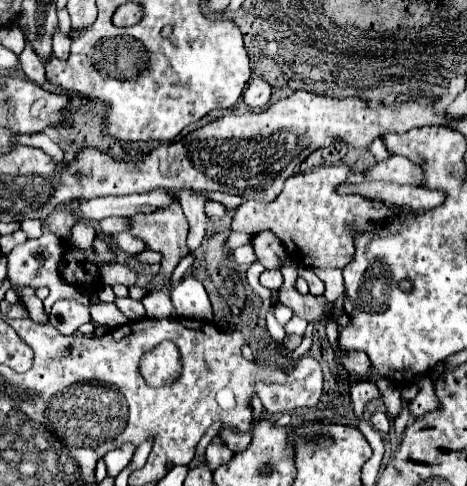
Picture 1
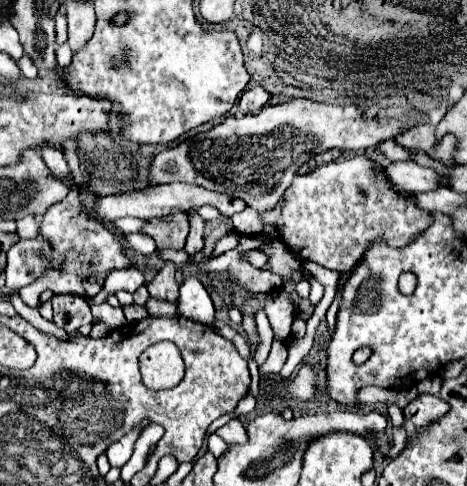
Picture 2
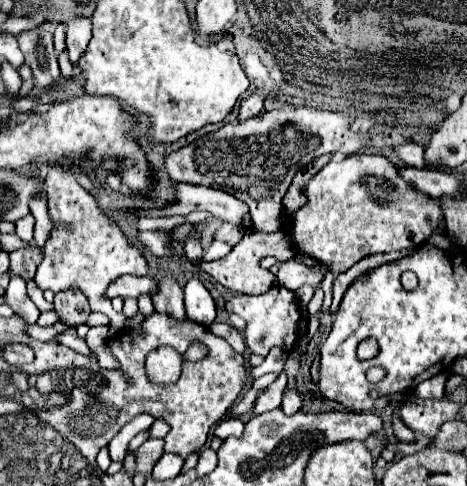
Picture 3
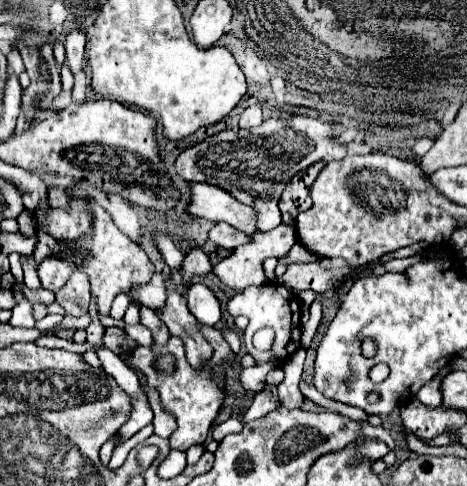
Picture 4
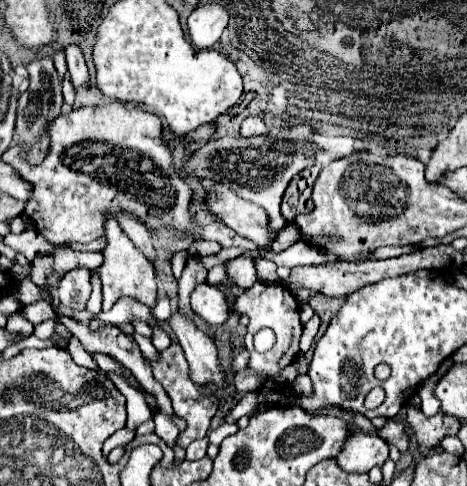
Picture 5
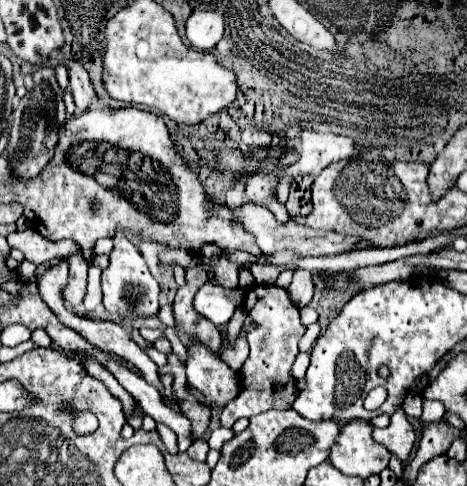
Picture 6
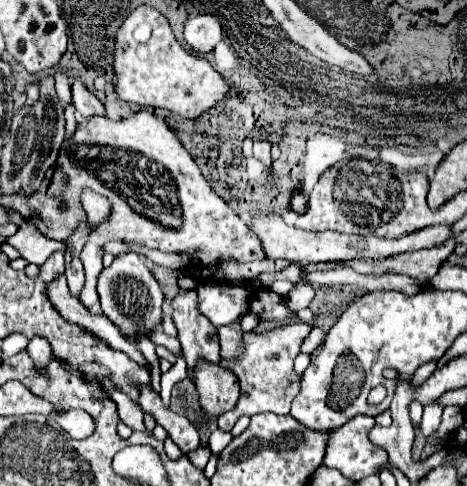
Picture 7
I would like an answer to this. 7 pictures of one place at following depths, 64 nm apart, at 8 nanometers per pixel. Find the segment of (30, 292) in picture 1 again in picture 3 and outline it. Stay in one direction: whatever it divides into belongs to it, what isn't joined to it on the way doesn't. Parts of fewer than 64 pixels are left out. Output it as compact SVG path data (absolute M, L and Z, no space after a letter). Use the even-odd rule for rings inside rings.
M50 164L46 174L48 186L48 212L52 220L52 232L44 246L44 260L36 272L36 286L40 290L60 292L64 288L80 288L94 312L102 312L112 318L110 300L104 300L108 284L122 274L146 276L146 260L142 252L120 232L112 218L100 212L96 200L76 182L70 168Z

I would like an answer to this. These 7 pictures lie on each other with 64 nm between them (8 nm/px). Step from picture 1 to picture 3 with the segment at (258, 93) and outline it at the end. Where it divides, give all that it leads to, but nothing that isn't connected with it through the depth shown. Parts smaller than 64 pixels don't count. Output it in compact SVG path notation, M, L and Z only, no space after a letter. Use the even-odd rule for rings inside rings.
M248 94L242 104L240 104L240 112L238 112L238 118L240 120L246 120L250 116L256 116L262 112L262 106L264 106L264 96L260 94Z

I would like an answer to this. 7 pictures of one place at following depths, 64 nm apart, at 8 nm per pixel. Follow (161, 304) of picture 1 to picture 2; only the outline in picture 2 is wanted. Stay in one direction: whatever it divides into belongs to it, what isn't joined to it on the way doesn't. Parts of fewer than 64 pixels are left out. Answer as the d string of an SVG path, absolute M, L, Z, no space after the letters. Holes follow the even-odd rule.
M149 297L146 308L149 315L153 316L172 316L177 313L177 308L174 304L157 300L153 297Z

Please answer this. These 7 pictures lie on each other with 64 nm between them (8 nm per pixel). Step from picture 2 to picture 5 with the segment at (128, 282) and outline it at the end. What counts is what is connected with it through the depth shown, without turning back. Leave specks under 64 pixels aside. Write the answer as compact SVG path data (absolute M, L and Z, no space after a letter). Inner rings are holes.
M158 296L154 308L150 308L150 310L152 310L154 318L158 318L158 320L166 320L166 318L170 318L170 314L172 314L170 298L168 298L168 296Z

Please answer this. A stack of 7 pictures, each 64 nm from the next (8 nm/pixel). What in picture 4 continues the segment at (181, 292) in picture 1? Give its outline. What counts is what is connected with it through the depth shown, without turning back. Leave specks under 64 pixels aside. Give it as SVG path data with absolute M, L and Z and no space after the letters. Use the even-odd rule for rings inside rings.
M202 282L190 284L186 290L186 300L188 310L196 316L200 324L214 326L220 320L220 302L206 284Z

